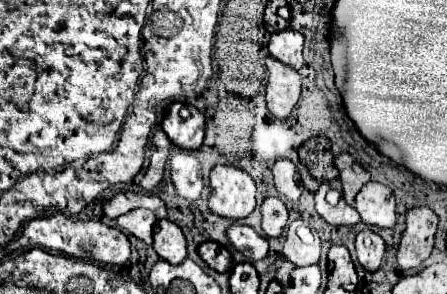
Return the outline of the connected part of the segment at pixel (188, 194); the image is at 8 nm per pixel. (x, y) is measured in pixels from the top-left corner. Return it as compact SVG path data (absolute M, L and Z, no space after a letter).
M176 153L170 159L170 163L172 163L172 183L178 195L190 201L198 199L204 187L198 159L188 153Z

